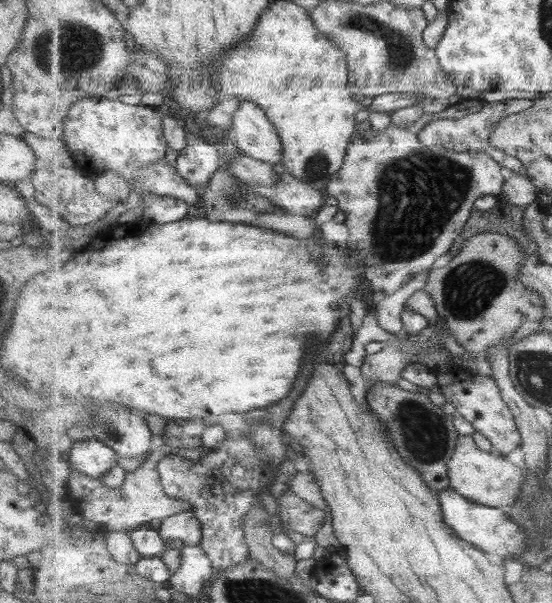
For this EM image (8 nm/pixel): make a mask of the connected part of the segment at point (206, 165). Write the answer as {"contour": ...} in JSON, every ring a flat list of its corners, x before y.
{"contour":[[188,133,187,147,177,156,176,167,179,174,193,187,203,189,211,176,221,170,226,151,212,140,201,139]]}

